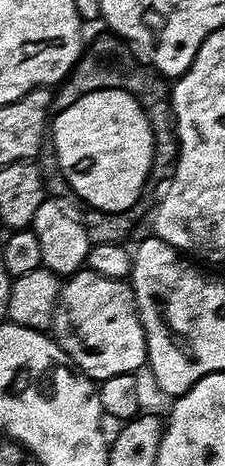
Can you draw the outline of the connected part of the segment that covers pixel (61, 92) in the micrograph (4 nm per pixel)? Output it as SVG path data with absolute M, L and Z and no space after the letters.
M106 34L95 39L90 48L82 53L80 60L70 71L68 77L58 85L50 109L57 113L69 108L71 104L88 92L101 90L127 91L143 108L153 133L153 158L143 192L155 191L173 173L177 164L177 123L173 117L173 100L166 79L152 68L146 68L130 51L128 45L116 35Z

